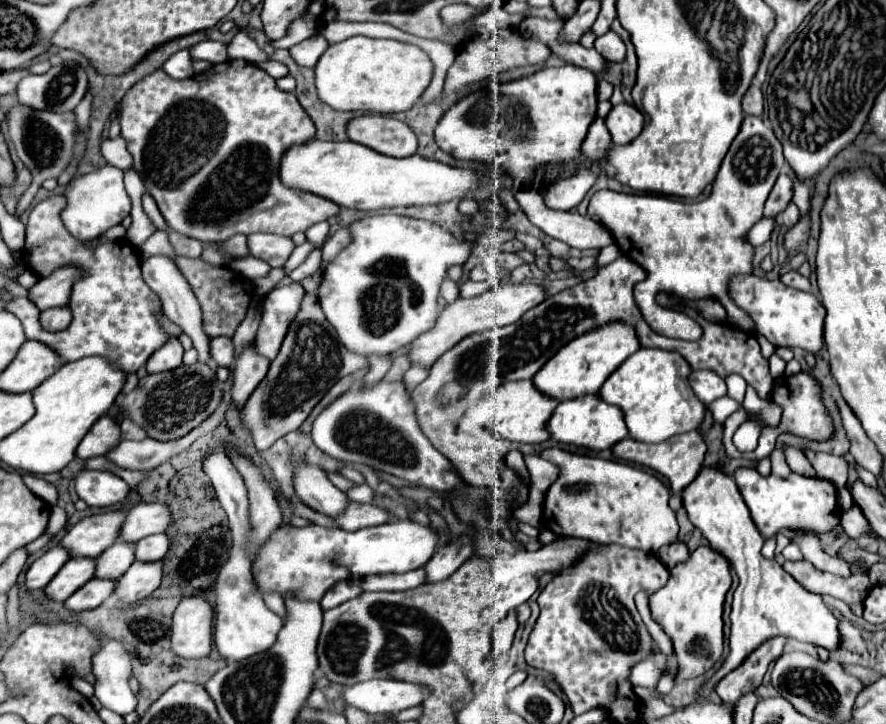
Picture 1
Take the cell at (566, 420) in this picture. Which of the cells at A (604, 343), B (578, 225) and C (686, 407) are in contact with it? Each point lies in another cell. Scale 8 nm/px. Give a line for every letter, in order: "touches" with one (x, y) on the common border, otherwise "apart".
A: touches (579, 397)
B: apart
C: touches (616, 407)

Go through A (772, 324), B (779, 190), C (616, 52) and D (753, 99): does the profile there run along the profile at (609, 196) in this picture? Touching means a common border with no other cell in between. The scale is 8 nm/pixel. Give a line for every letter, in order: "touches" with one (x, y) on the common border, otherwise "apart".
A: touches (735, 303)
B: touches (769, 193)
C: apart
D: touches (753, 114)

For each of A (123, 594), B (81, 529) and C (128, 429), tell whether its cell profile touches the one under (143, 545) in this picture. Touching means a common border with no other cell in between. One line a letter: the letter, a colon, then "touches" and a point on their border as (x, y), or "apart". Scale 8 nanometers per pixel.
A: touches (147, 561)
B: apart
C: apart

